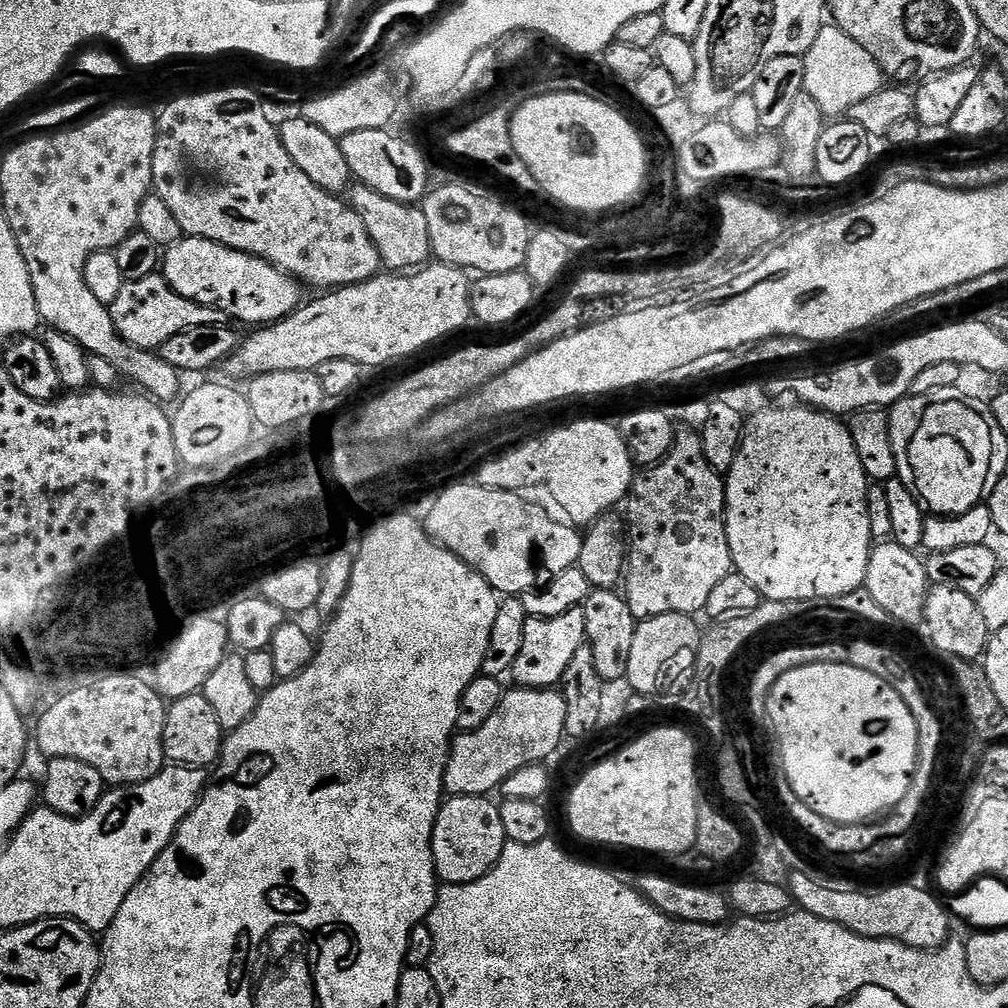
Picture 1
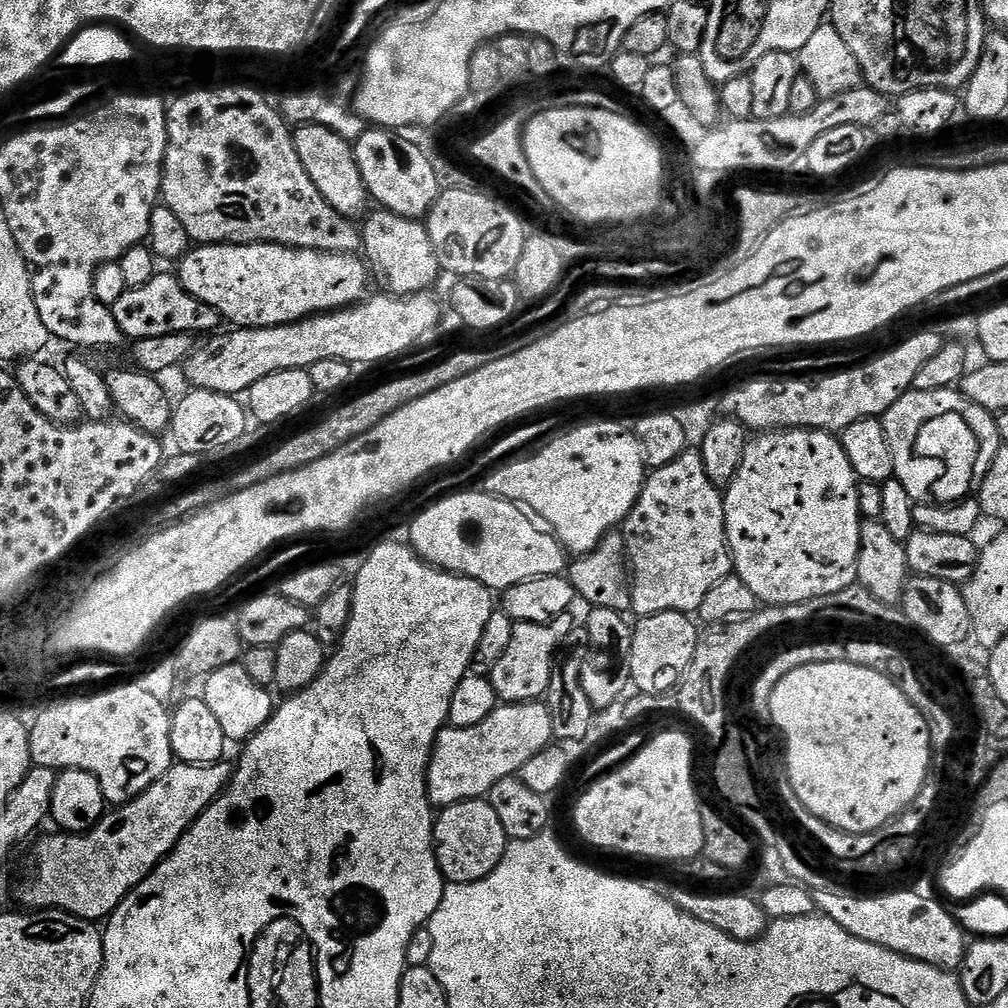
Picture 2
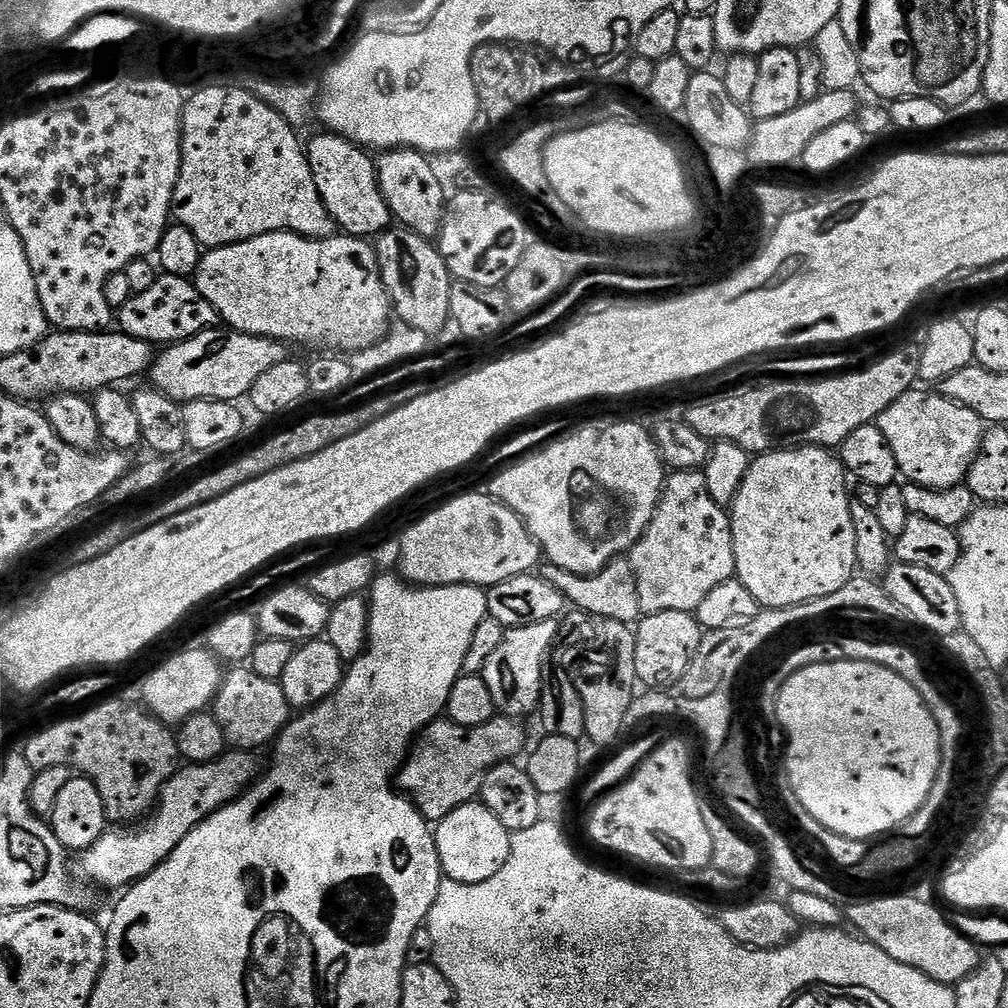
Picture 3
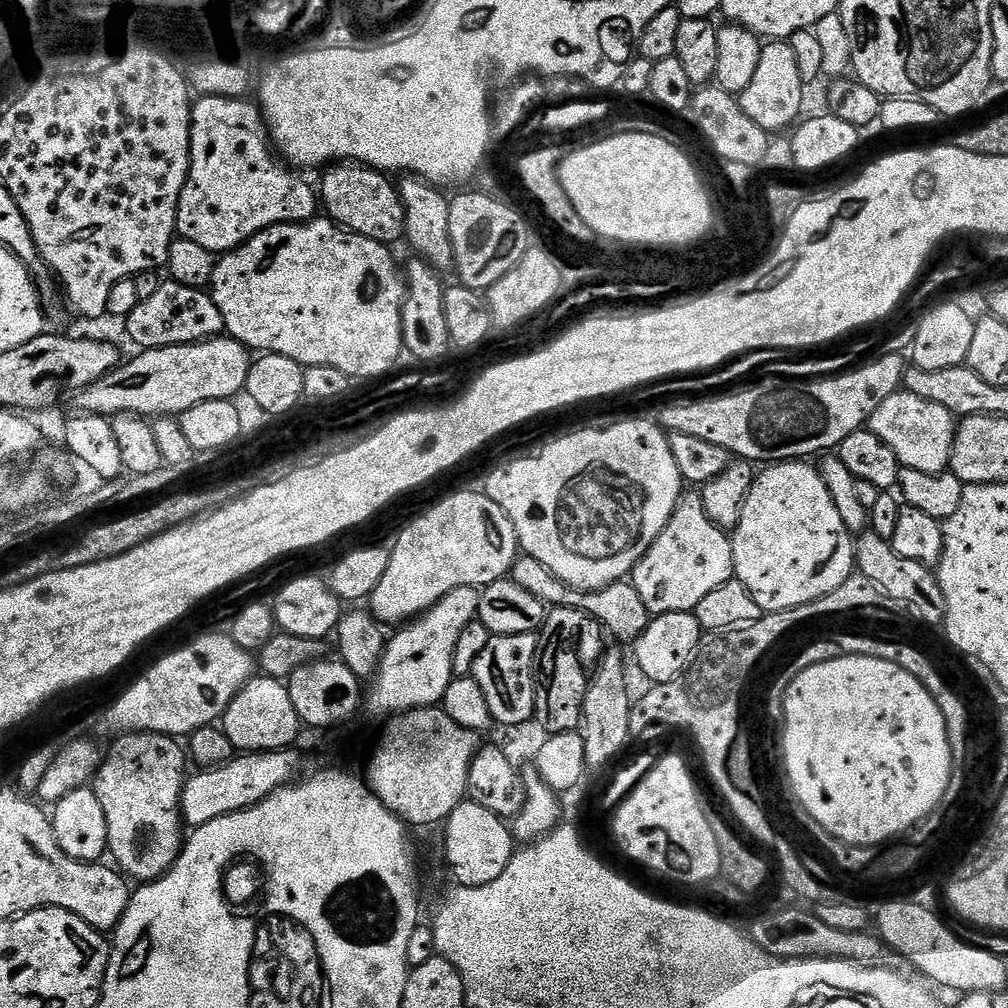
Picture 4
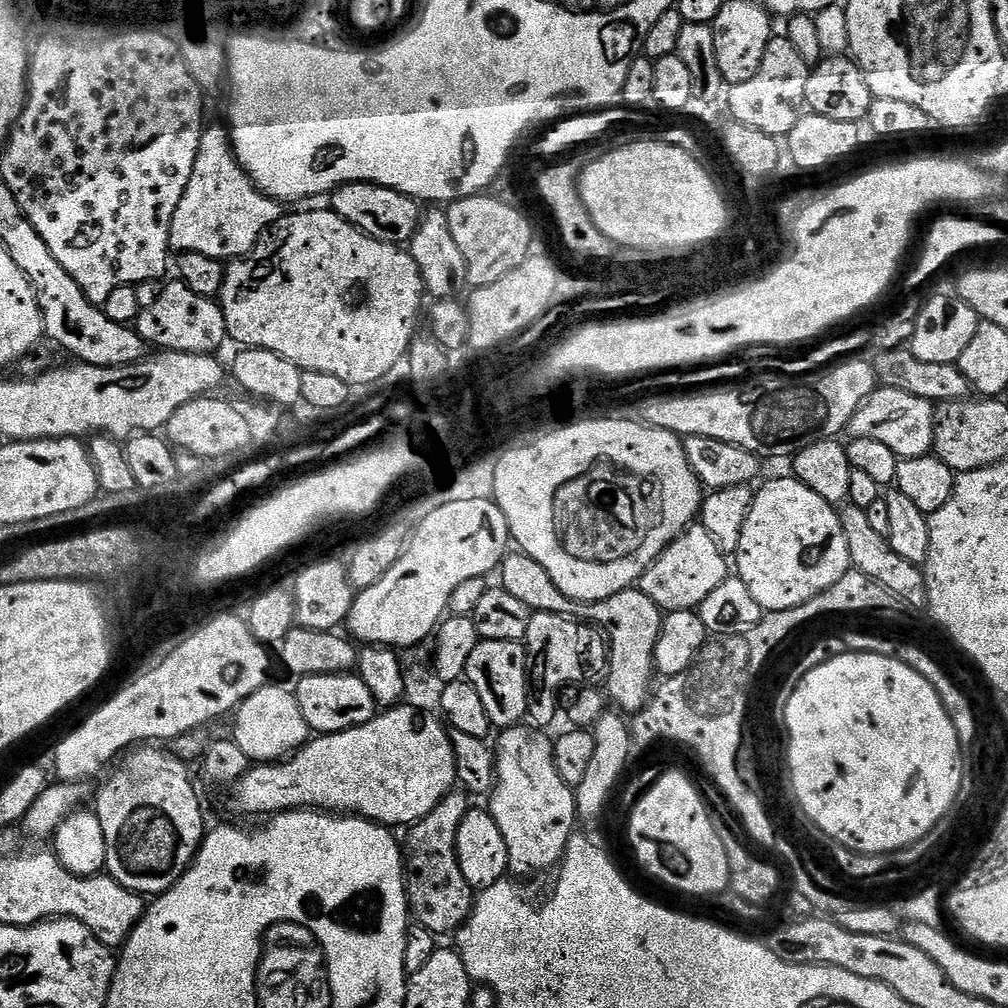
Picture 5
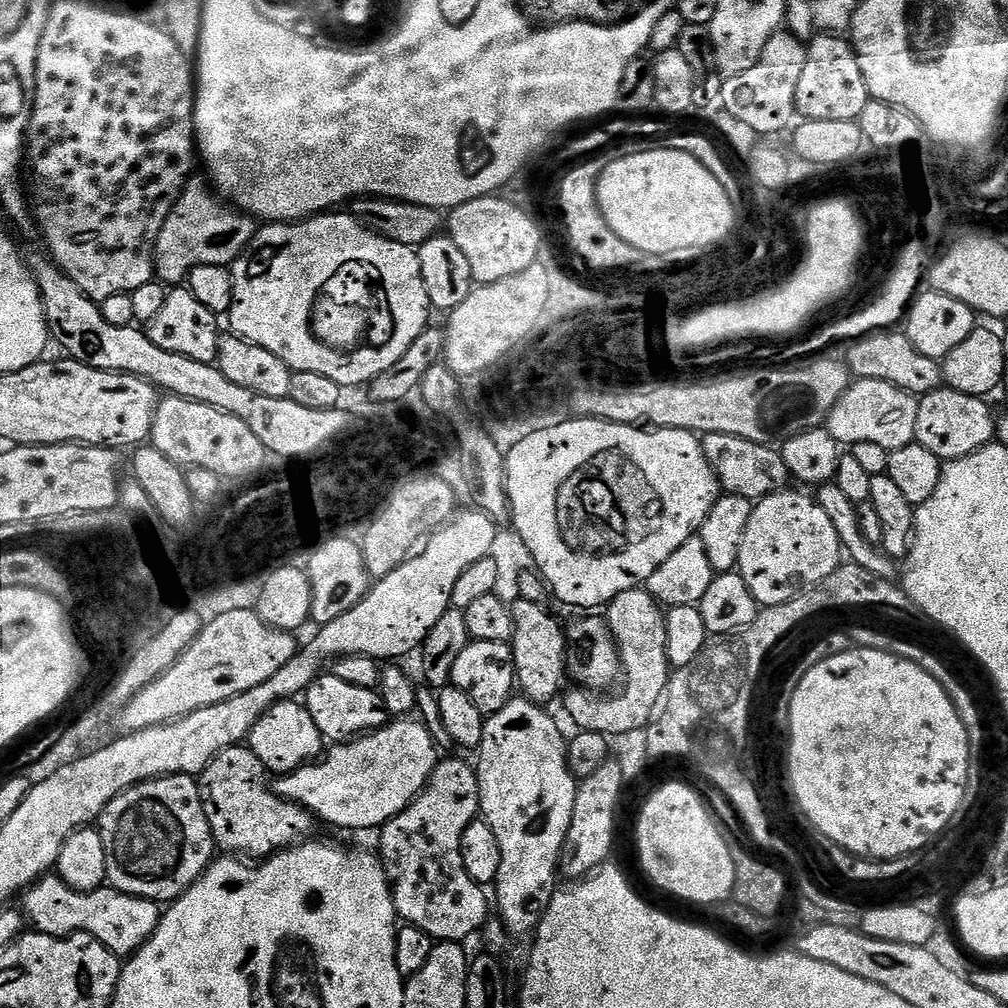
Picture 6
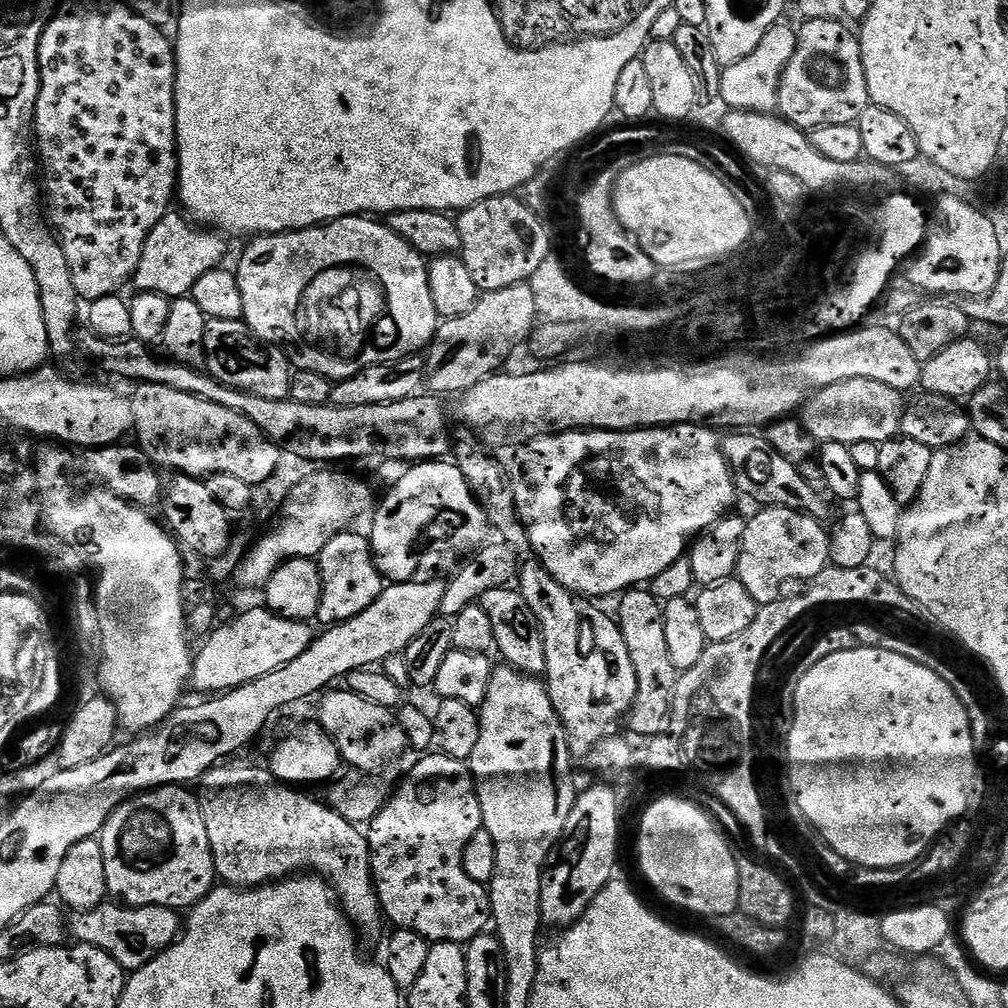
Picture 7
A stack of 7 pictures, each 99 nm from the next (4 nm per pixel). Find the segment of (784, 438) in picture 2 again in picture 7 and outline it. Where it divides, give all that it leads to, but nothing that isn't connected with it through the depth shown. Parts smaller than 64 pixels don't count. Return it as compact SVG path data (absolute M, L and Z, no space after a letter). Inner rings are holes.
M764 506L759 511L756 517L748 520L736 576L742 586L750 590L750 598L754 598L758 606L763 606L781 599L780 587L787 580L811 582L823 568L829 567L830 532L821 521L789 508Z

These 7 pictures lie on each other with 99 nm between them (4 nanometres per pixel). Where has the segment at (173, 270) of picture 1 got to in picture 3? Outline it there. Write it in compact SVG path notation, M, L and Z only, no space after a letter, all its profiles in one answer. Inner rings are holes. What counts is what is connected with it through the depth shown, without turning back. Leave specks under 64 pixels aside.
M267 232L237 244L209 248L201 255L194 283L234 332L279 340L285 345L321 344L321 349L353 354L379 344L394 320L393 304L379 272L375 247L367 239L347 234L311 240L293 232Z

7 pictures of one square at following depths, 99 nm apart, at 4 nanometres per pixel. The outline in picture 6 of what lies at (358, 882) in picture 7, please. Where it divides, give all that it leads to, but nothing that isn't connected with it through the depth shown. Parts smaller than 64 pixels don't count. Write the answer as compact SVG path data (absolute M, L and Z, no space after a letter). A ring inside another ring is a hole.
M247 746L222 750L222 754L218 754L218 758L200 773L200 801L204 804L212 836L221 853L235 854L240 858L267 858L313 835L312 813L277 796L269 781L267 784L264 779L266 773L262 762L258 762Z

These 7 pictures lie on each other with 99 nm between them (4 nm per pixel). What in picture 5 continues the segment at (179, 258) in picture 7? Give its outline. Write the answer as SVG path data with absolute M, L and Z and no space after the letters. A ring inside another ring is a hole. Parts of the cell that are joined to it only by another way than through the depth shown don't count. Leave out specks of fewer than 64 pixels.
M205 127L194 158L194 174L190 174L186 194L182 194L182 202L178 202L178 210L174 210L174 222L170 222L168 247L176 254L193 252L231 262L248 255L260 241L260 235L280 221L280 208L281 201L271 200L260 191L236 161L227 127Z

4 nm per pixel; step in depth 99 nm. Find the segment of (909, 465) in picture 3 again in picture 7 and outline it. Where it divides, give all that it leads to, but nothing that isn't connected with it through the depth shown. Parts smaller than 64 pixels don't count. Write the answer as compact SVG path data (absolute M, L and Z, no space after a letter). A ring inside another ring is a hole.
M854 378L850 382L838 382L834 386L826 386L813 391L802 405L802 425L805 431L820 444L842 442L851 445L854 442L874 442L881 445L887 440L895 440L900 436L900 423L906 407L905 397L882 382L870 382L870 378Z

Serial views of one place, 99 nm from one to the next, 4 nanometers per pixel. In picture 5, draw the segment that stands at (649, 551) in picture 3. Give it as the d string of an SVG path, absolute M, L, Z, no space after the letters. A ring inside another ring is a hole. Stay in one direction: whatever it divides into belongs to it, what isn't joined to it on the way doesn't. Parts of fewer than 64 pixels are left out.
M692 522L658 553L656 561L640 577L638 587L665 614L690 612L699 609L700 604L706 602L706 597L728 579L730 564L724 560L727 560L725 553L718 550L714 538L710 538L698 522Z

